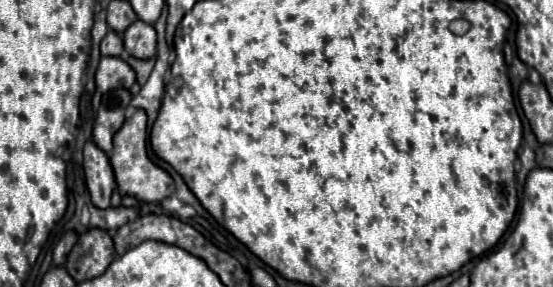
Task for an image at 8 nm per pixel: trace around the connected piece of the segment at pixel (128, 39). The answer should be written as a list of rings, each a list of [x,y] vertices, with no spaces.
[[[134,21],[122,35],[124,49],[130,57],[136,59],[152,59],[156,55],[156,31],[152,25]]]

